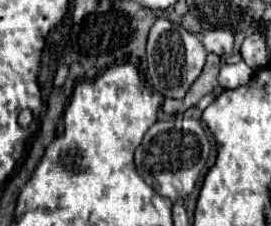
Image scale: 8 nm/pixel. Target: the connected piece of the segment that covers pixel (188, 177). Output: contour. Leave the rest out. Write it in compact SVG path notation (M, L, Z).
M179 117L177 121L157 121L145 133L141 145L135 151L135 165L143 181L153 185L159 195L169 197L171 201L179 201L195 189L195 183L207 165L209 153L211 145L203 123L197 119Z

